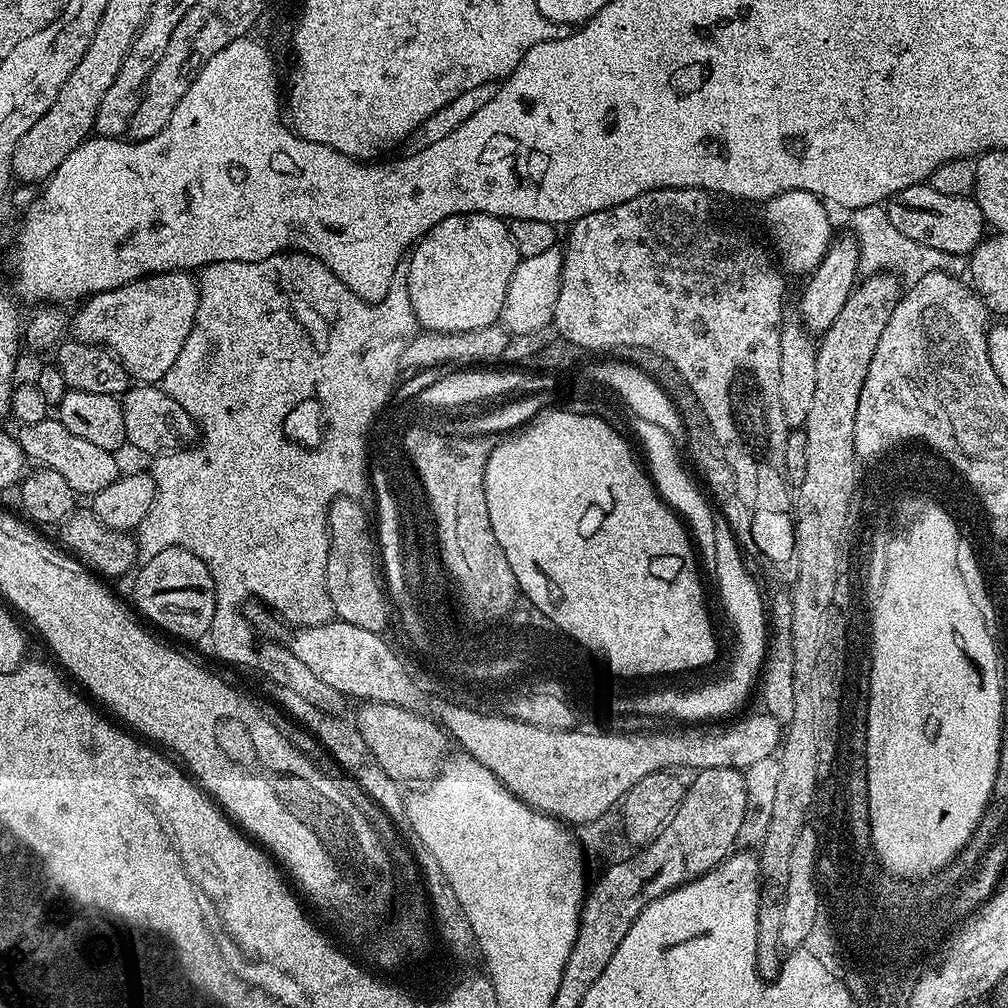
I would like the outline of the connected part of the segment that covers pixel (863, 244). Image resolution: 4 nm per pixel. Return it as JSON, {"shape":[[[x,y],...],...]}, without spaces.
{"shape":[[[875,204],[874,206],[862,206],[861,208],[851,209],[849,216],[852,216],[848,220],[849,226],[852,227],[849,228],[851,235],[856,237],[856,241],[860,247],[860,272],[863,273],[865,277],[874,276],[877,272],[890,272],[899,274],[905,281],[908,279],[908,282],[915,282],[931,272],[960,274],[965,271],[966,260],[964,256],[946,254],[942,250],[934,250],[934,246],[922,246],[918,242],[914,242],[914,238],[906,238],[906,234],[902,234],[902,230],[896,229],[894,222],[890,222],[887,207],[879,204]]]}

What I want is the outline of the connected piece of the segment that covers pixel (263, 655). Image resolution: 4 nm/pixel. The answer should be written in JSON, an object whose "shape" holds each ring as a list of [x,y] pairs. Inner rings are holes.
{"shape":[[[281,252],[279,256],[271,256],[262,262],[210,264],[199,273],[198,287],[200,290],[198,314],[194,318],[190,338],[186,338],[186,346],[182,346],[182,354],[178,354],[178,362],[170,366],[170,370],[162,381],[165,394],[174,398],[174,402],[178,402],[178,406],[182,406],[182,410],[186,410],[186,414],[190,414],[190,418],[196,424],[198,443],[174,452],[165,452],[151,461],[150,474],[156,483],[156,497],[150,514],[142,518],[142,522],[135,530],[136,551],[144,560],[149,560],[154,558],[154,554],[167,548],[185,548],[190,550],[190,554],[202,558],[202,562],[206,562],[216,583],[214,622],[207,634],[207,639],[212,640],[213,654],[224,664],[237,664],[240,668],[257,668],[266,679],[272,680],[273,685],[285,687],[292,693],[298,694],[299,697],[306,698],[311,705],[326,714],[343,717],[346,712],[344,711],[345,697],[341,696],[338,690],[326,686],[322,678],[314,678],[314,674],[310,674],[310,670],[306,670],[306,666],[302,666],[302,662],[298,662],[298,658],[294,658],[294,654],[290,654],[290,650],[283,643],[260,642],[264,644],[256,645],[257,633],[246,616],[243,616],[236,607],[246,603],[253,596],[254,599],[261,600],[264,603],[261,605],[271,609],[281,621],[301,628],[329,624],[334,618],[330,594],[326,590],[326,558],[330,554],[328,508],[339,496],[363,497],[364,487],[365,490],[369,487],[370,456],[366,451],[366,437],[374,421],[384,411],[385,405],[393,399],[392,387],[396,384],[396,375],[402,372],[400,359],[408,341],[418,332],[416,315],[413,314],[410,306],[407,271],[397,270],[386,298],[379,300],[376,304],[367,304],[362,298],[358,298],[358,294],[351,292],[321,260],[315,260],[313,256],[305,256],[302,252]],[[307,400],[317,400],[324,408],[326,431],[318,448],[301,448],[284,435],[286,414],[290,414],[294,406]]]}

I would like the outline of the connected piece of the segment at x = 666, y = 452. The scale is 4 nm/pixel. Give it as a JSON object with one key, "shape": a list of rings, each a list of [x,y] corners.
{"shape":[[[635,419],[633,424],[634,432],[646,456],[646,458],[644,457],[646,468],[652,483],[656,487],[657,495],[681,517],[681,521],[689,530],[689,535],[699,557],[703,561],[705,559],[708,564],[715,563],[714,518],[716,512],[711,501],[703,491],[701,491],[702,493],[699,492],[696,486],[697,481],[694,478],[693,481],[691,476],[684,470],[678,456],[680,454],[679,447],[676,446],[673,438],[666,430],[642,419]]]}

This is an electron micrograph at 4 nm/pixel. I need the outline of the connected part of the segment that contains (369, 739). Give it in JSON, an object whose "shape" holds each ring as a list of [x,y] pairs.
{"shape":[[[364,702],[359,705],[360,708],[354,717],[354,723],[366,746],[369,748],[374,760],[381,764],[382,769],[391,779],[408,784],[420,784],[416,786],[424,786],[431,781],[432,777],[440,770],[442,761],[445,759],[446,753],[449,751],[449,737],[446,735],[445,729],[441,728],[435,719],[429,718],[427,715],[419,712],[411,712],[408,708],[398,708],[389,704],[374,704]]]}

